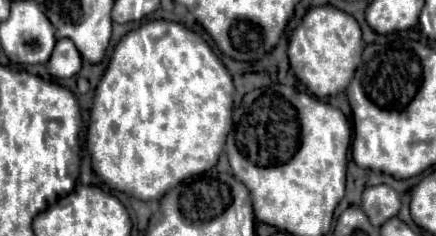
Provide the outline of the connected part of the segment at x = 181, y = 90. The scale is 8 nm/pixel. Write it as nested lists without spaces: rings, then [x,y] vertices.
[[[150,20],[146,24],[142,24],[140,28],[128,32],[114,48],[114,54],[110,58],[110,64],[96,88],[94,94],[94,104],[90,110],[90,124],[88,124],[88,134],[86,134],[86,144],[92,156],[92,170],[96,174],[100,174],[102,182],[112,188],[112,190],[120,190],[126,192],[134,198],[140,200],[160,200],[172,186],[176,186],[176,182],[182,182],[184,178],[208,172],[210,168],[216,166],[218,156],[224,150],[224,140],[228,134],[228,126],[232,126],[232,98],[234,98],[234,84],[232,84],[232,76],[230,72],[224,68],[224,64],[220,62],[220,58],[212,52],[212,48],[208,46],[208,42],[196,34],[194,30],[178,24],[178,22],[168,22],[168,20]]]

